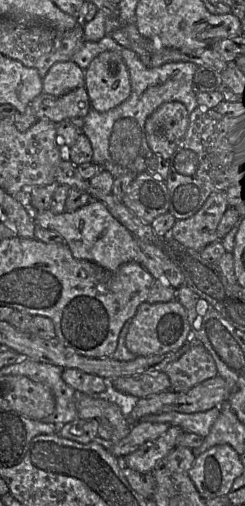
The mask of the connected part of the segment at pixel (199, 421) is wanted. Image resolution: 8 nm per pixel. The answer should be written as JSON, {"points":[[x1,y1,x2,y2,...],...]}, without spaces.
{"points":[[212,408,197,413,168,412,148,415,141,421,167,423,170,426,180,427,184,433,194,433,205,438,220,415,218,409]]}

